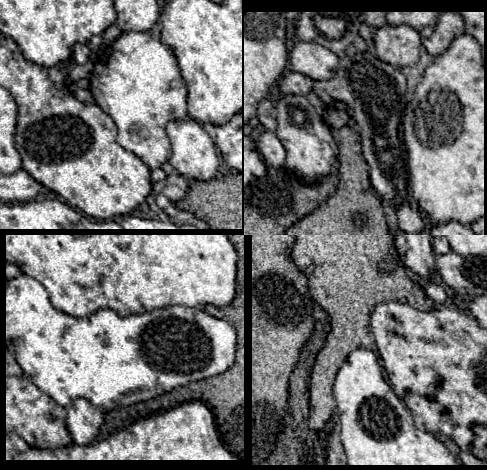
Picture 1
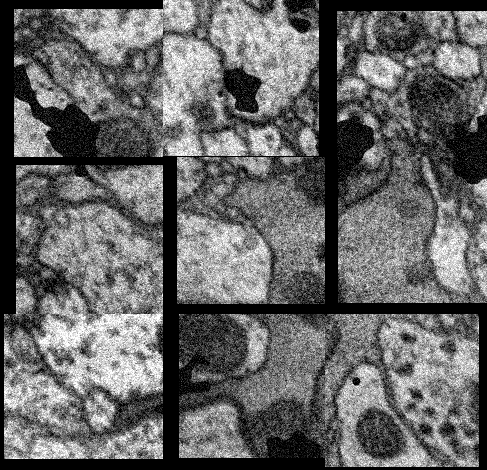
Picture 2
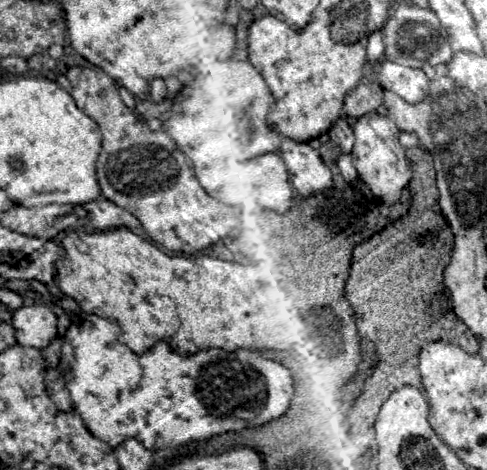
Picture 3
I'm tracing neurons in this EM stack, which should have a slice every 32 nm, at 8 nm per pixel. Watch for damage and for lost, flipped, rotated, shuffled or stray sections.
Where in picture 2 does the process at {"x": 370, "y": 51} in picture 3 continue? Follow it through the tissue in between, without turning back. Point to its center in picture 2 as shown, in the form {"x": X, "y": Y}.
{"x": 357, "y": 29}

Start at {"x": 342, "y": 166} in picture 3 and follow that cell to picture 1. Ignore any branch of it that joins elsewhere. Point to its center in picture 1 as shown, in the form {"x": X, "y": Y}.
{"x": 269, "y": 146}

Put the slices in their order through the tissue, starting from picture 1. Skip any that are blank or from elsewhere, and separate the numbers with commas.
1, 2, 3

